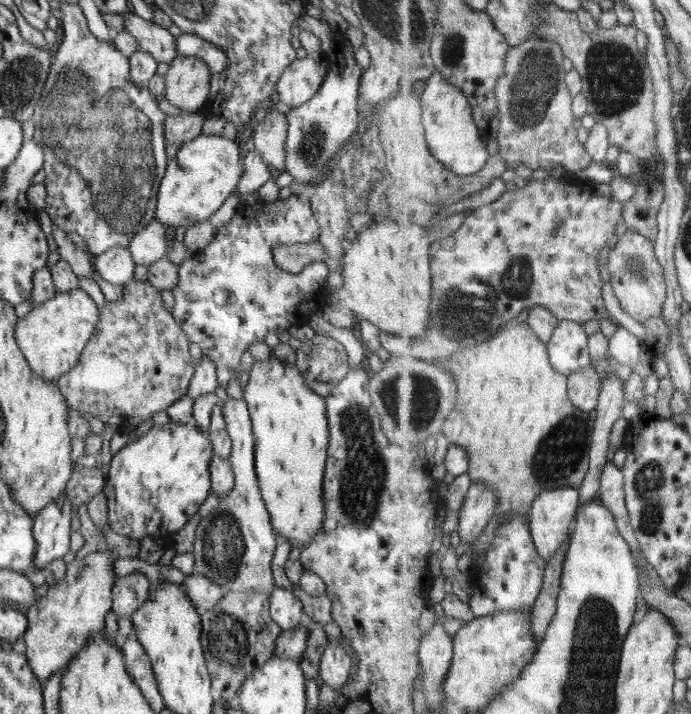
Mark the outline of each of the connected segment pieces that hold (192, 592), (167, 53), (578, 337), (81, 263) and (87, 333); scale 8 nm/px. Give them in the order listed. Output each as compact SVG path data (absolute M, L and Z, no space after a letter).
M200 574L186 576L182 587L200 614L210 610L226 593L221 584Z
M126 14L125 30L132 33L139 44L139 50L152 55L156 62L170 64L177 57L177 42L167 28L136 14Z
M561 319L554 338L548 344L552 364L558 372L570 376L592 366L591 335L584 323Z
M53 224L52 236L56 242L57 251L61 254L61 258L71 266L72 272L76 276L92 276L95 268L90 262L90 253L86 252L66 236L66 231L59 226Z
M78 287L66 292L56 292L52 298L36 305L19 319L15 332L18 348L24 354L34 376L56 382L74 368L96 330L99 316L99 306L94 299Z

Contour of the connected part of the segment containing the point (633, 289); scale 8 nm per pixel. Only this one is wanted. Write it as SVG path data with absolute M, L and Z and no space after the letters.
M631 229L609 253L611 283L624 310L642 323L653 316L664 315L666 301L669 299L669 278L667 268L657 253L655 240Z

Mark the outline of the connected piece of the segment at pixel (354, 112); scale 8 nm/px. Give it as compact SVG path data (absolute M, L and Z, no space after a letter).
M303 14L298 20L299 26L302 29L313 32L321 40L321 50L329 62L329 69L324 82L320 85L318 92L304 104L297 107L292 107L286 113L287 121L289 122L286 137L286 166L285 171L294 177L295 182L302 184L320 184L329 174L331 164L334 164L347 148L350 140L364 124L364 114L358 107L359 102L359 82L362 68L354 59L354 50L350 49L349 42L345 35L333 30L330 24L323 19L316 19L310 15Z

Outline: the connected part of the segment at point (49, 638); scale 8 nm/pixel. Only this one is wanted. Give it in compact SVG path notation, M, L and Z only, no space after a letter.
M106 547L82 558L76 557L66 567L64 578L49 587L46 596L42 595L25 614L28 622L23 636L27 648L25 656L42 684L86 646L92 633L105 629L105 618L113 605L111 592L117 579L115 558Z

